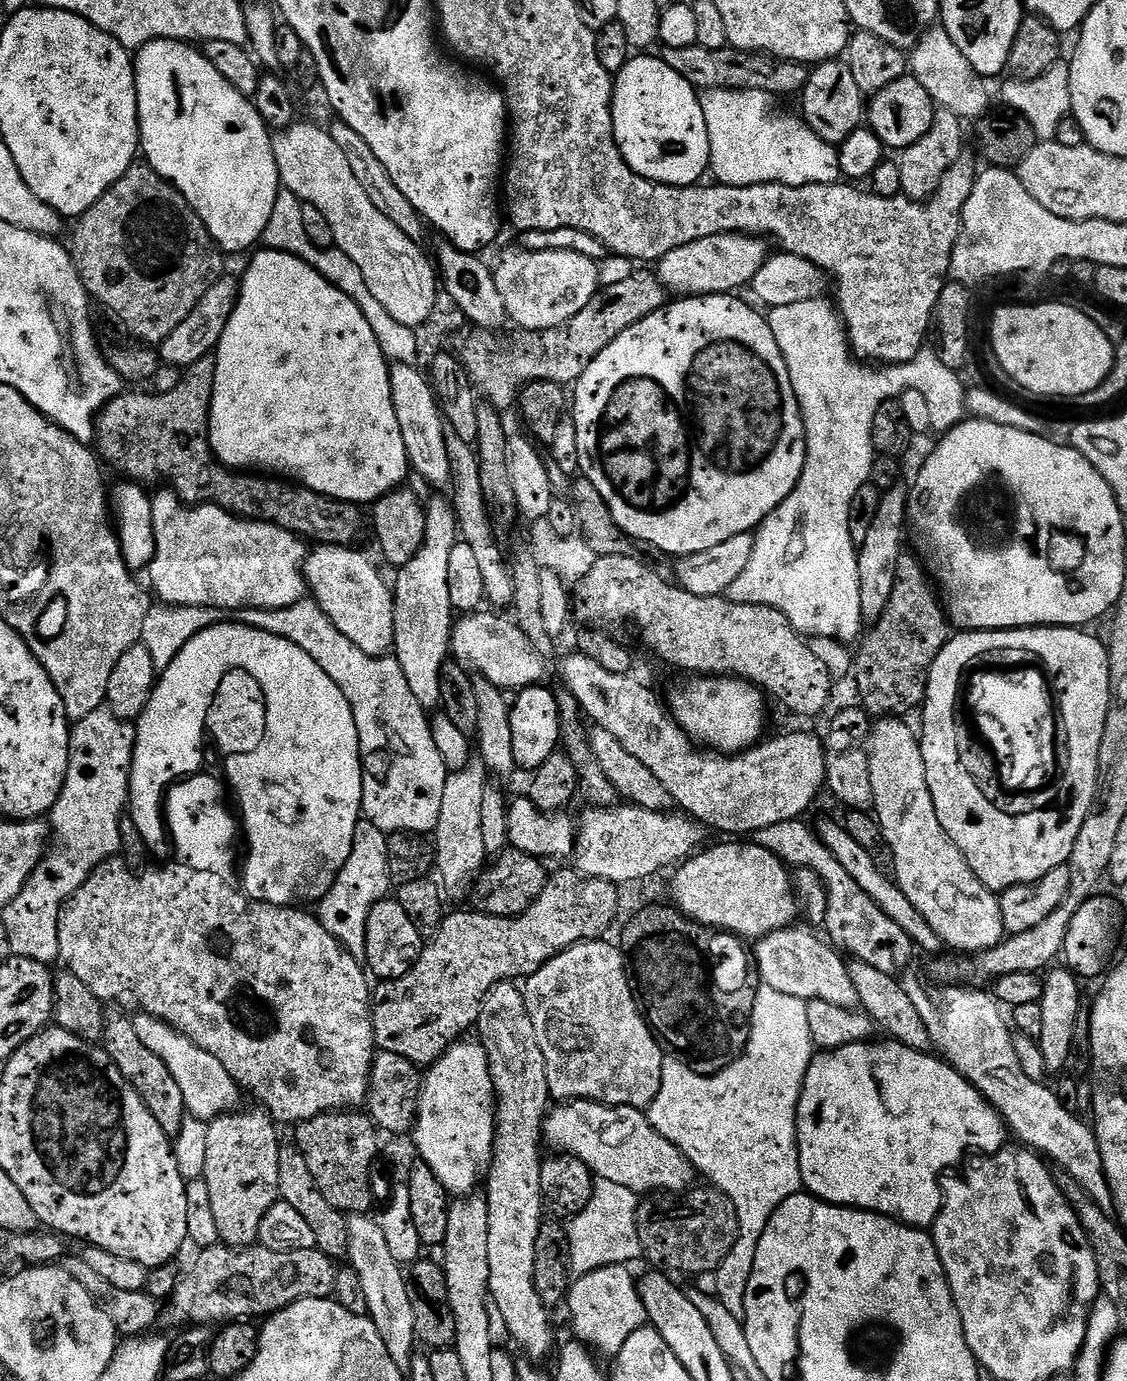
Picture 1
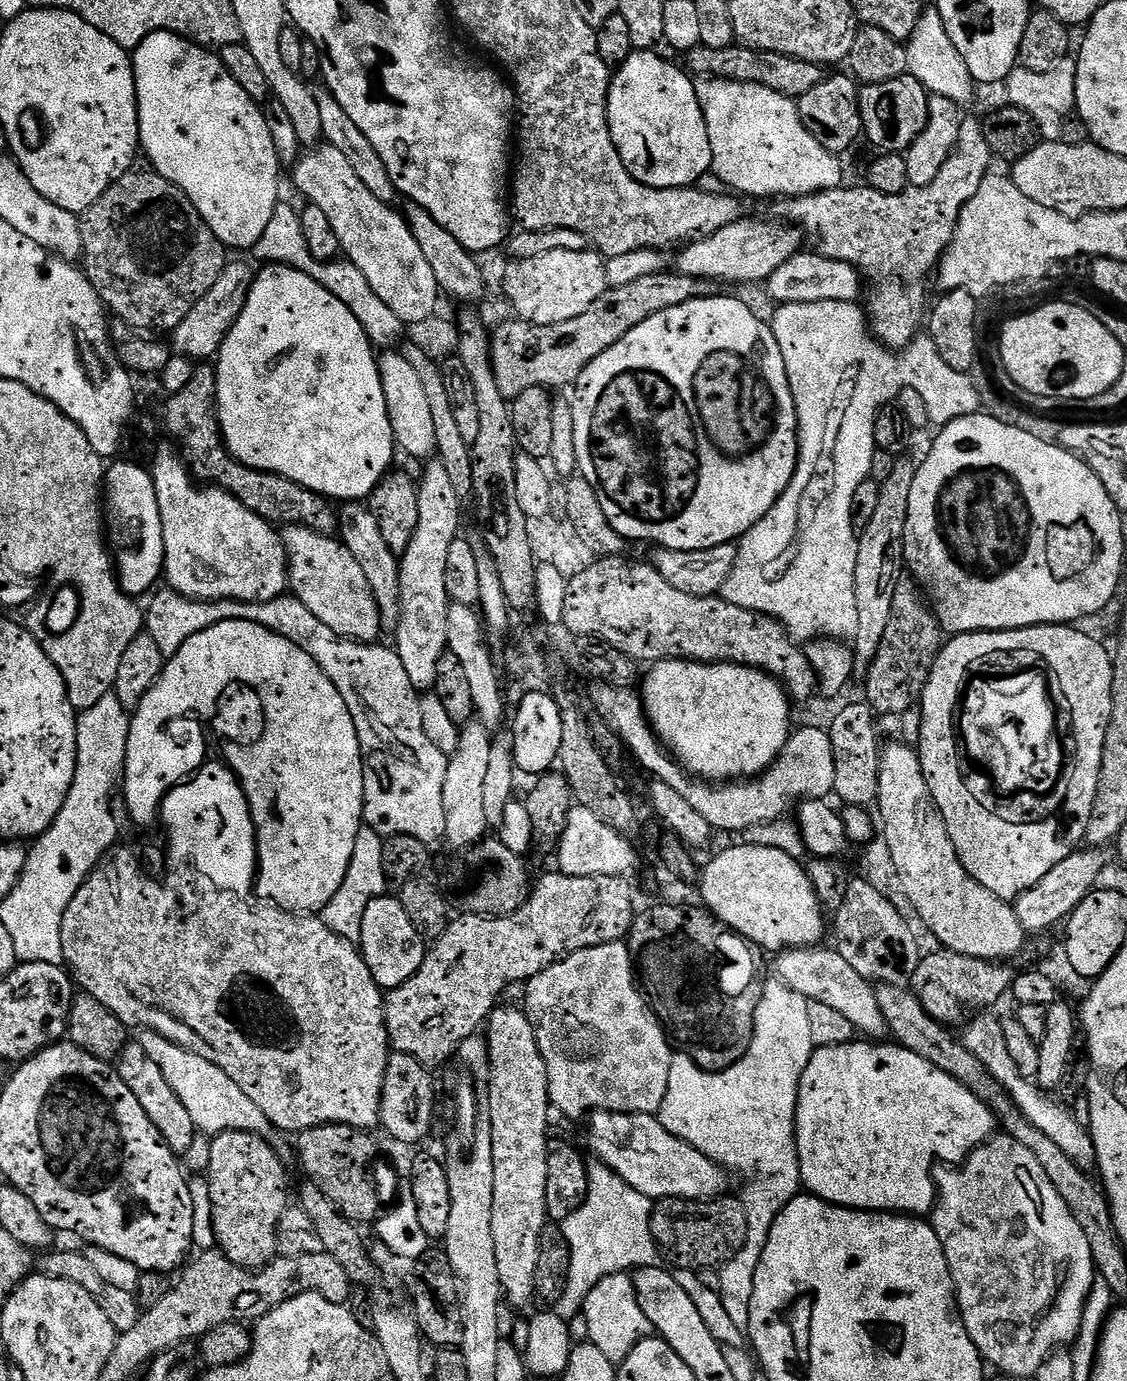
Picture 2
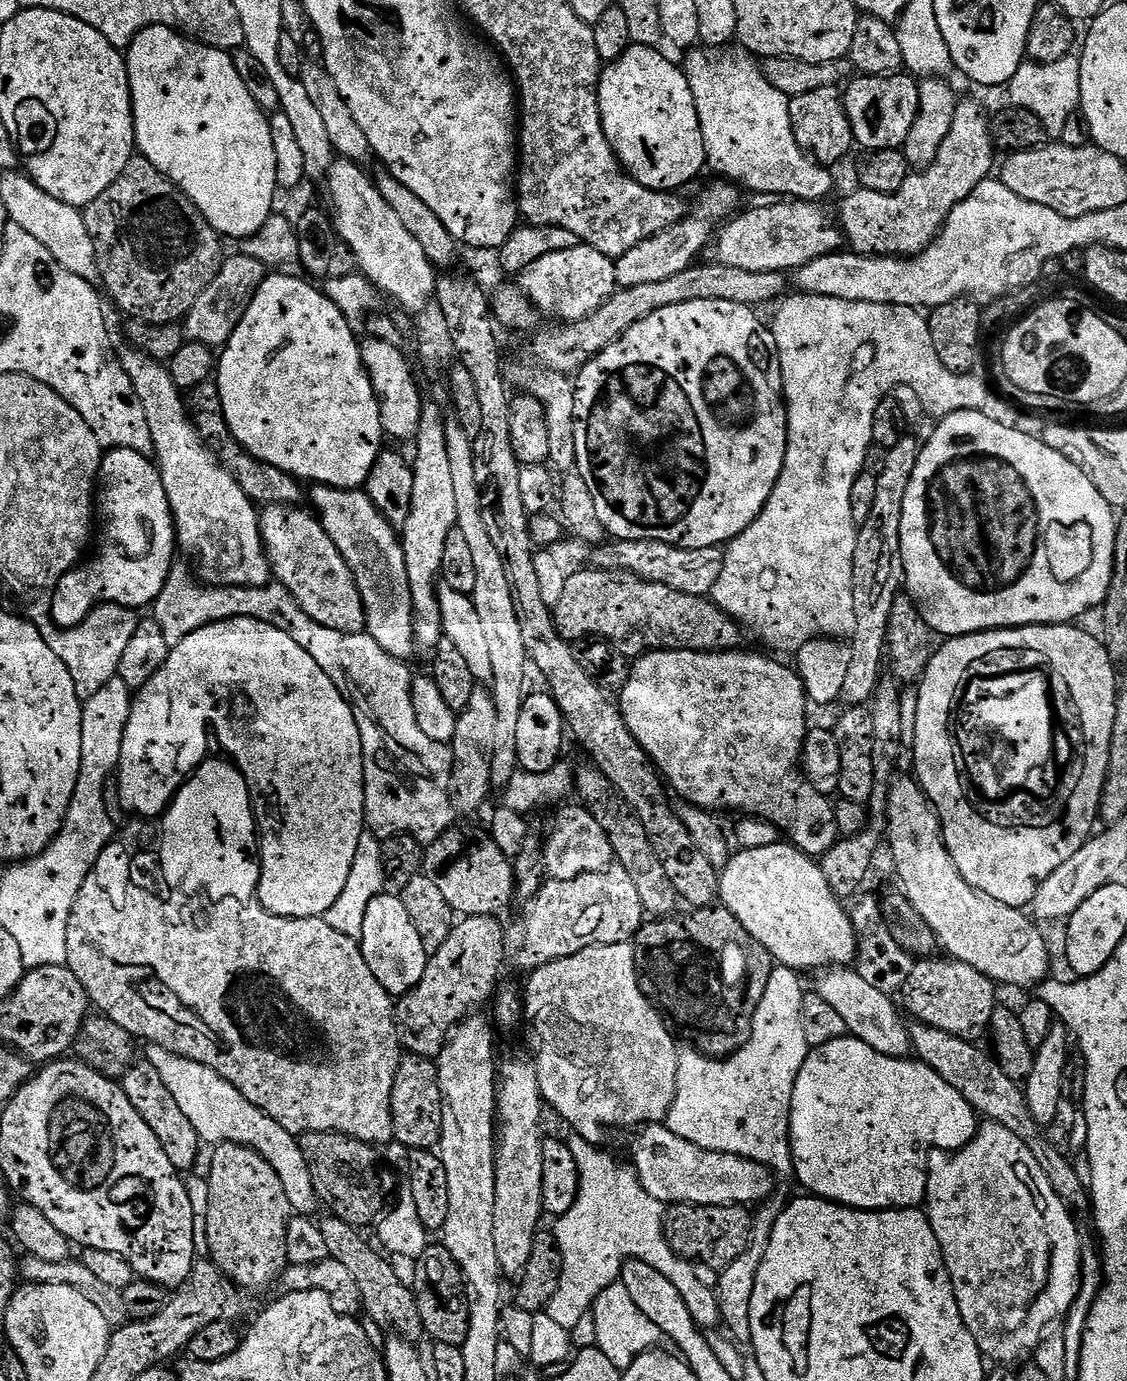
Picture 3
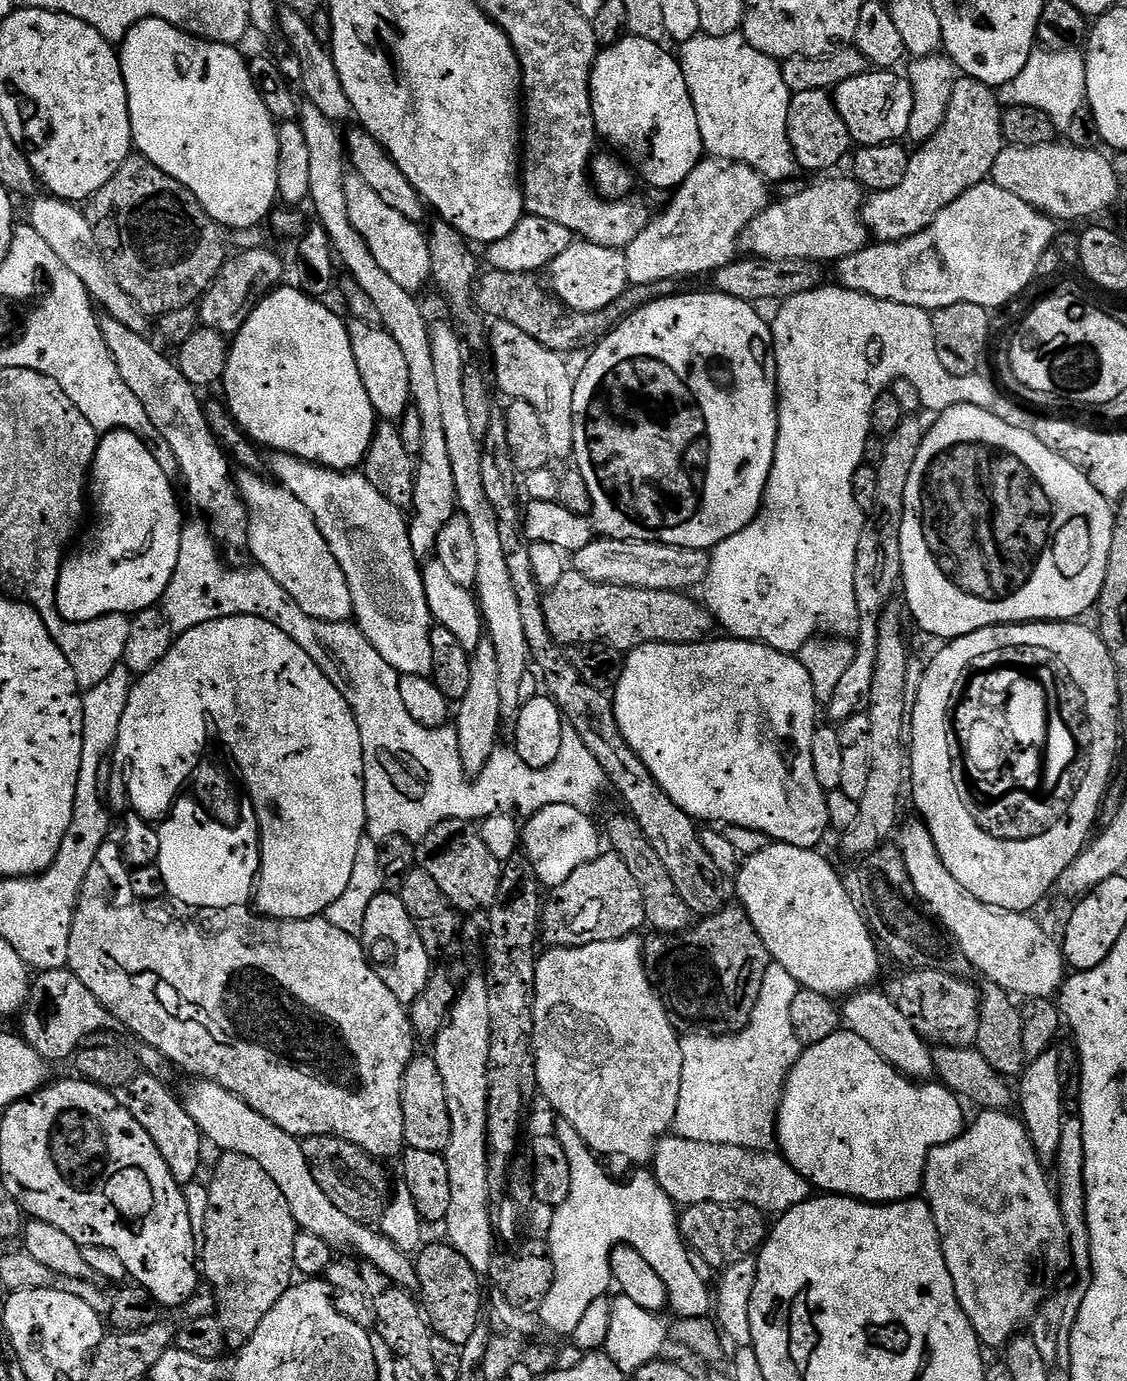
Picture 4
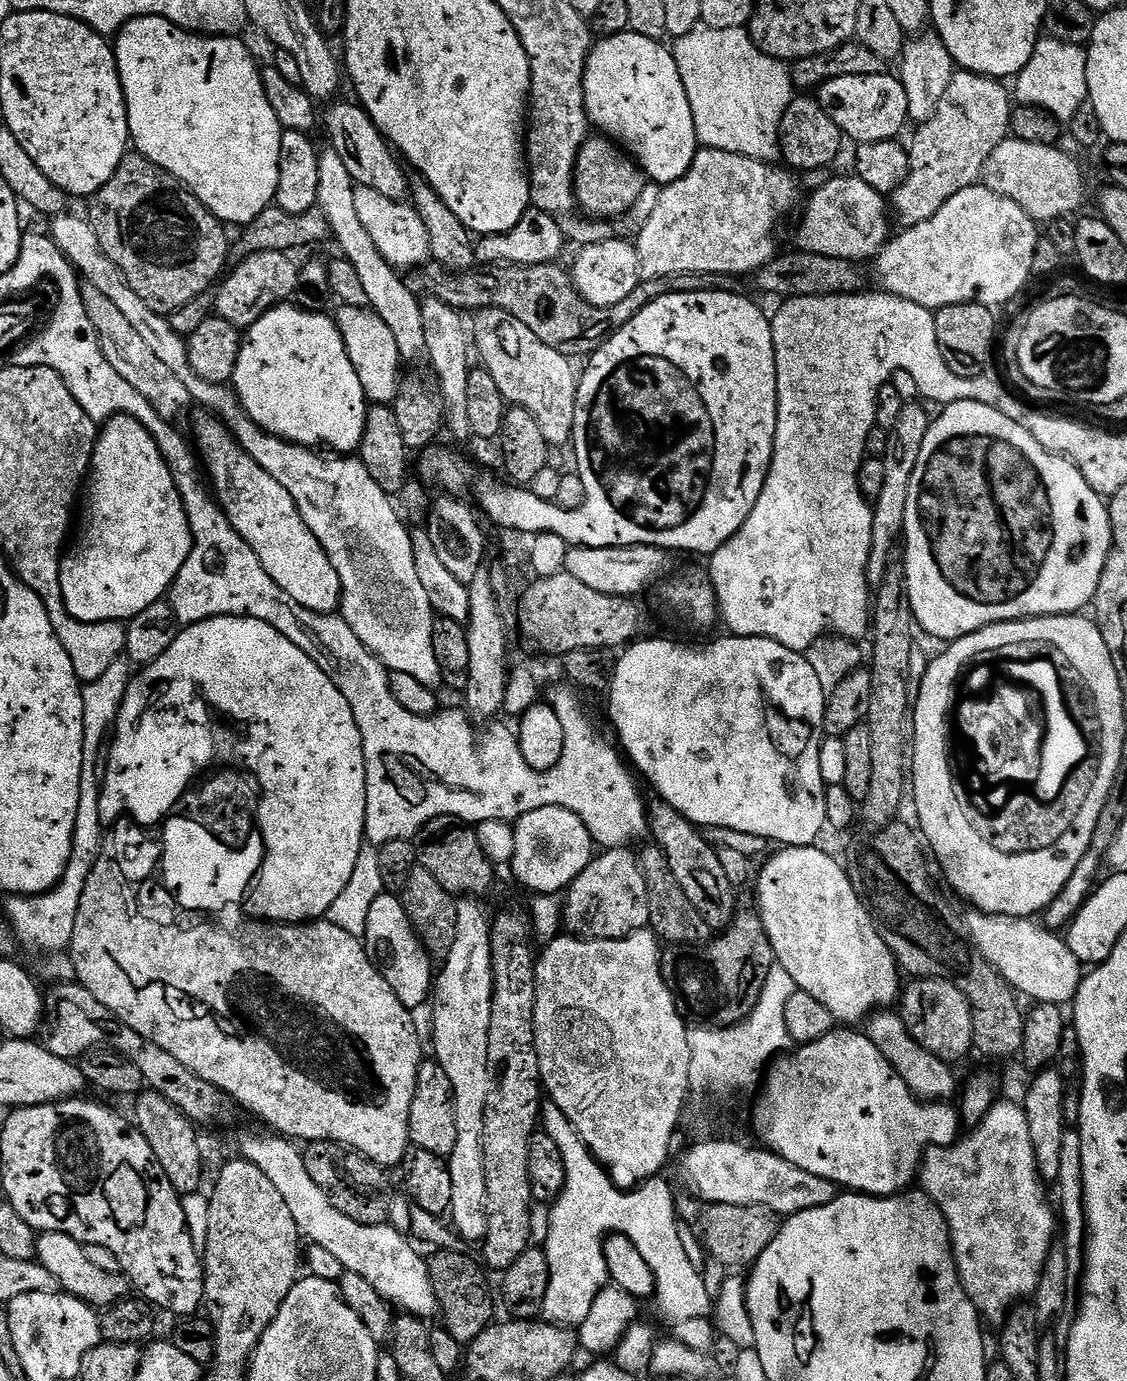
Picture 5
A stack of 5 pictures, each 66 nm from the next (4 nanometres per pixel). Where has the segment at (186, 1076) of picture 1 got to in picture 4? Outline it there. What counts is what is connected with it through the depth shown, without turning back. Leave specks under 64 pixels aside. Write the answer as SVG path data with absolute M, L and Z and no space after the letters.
M199 1078L191 1081L185 1092L182 1092L184 1108L194 1118L200 1135L209 1145L220 1148L221 1153L233 1152L246 1158L254 1158L274 1182L278 1182L278 1190L290 1202L290 1214L294 1214L297 1229L318 1234L333 1250L349 1248L361 1256L361 1261L373 1264L393 1285L409 1290L417 1287L416 1266L409 1253L403 1252L377 1230L375 1227L360 1224L354 1218L346 1218L330 1198L326 1198L322 1186L314 1182L314 1174L310 1170L310 1162L306 1162L306 1154L302 1154L302 1146L297 1137L286 1134L270 1118L262 1118L258 1110L254 1110L242 1098L230 1094L222 1086L209 1080Z

